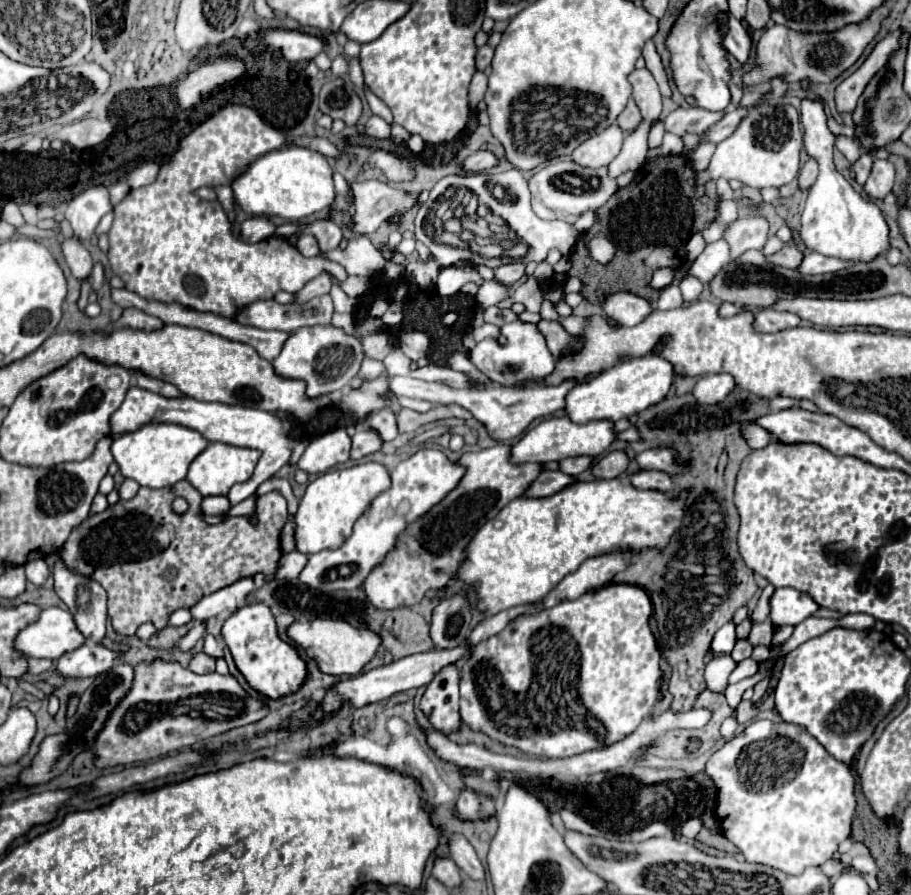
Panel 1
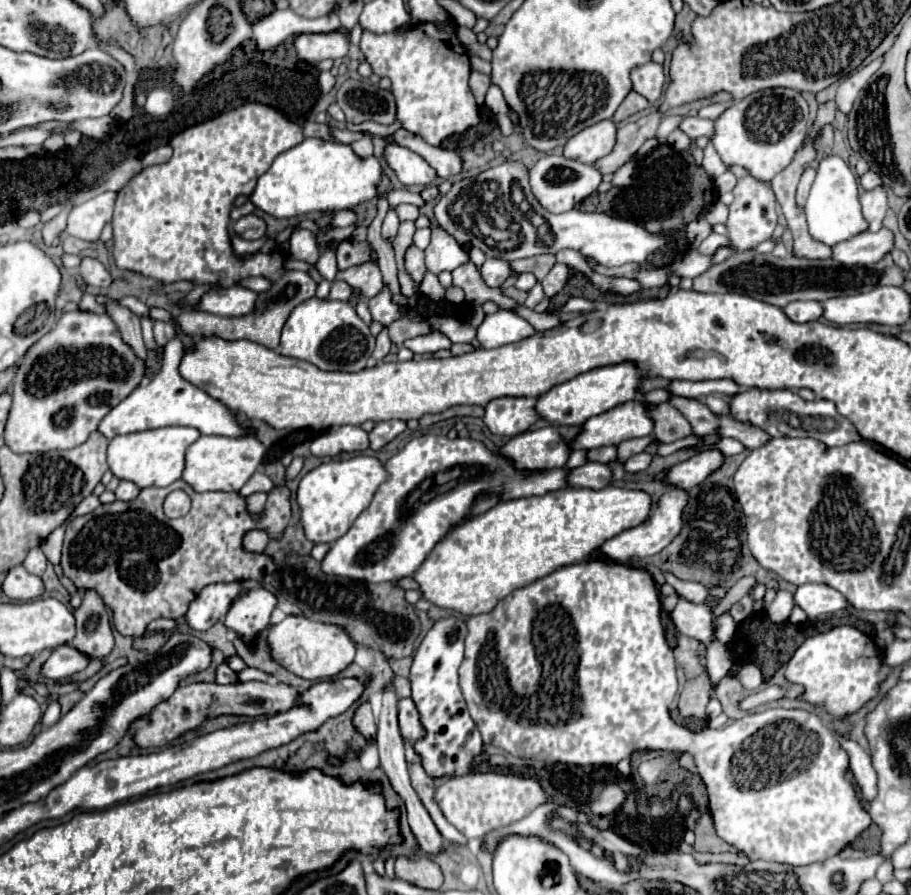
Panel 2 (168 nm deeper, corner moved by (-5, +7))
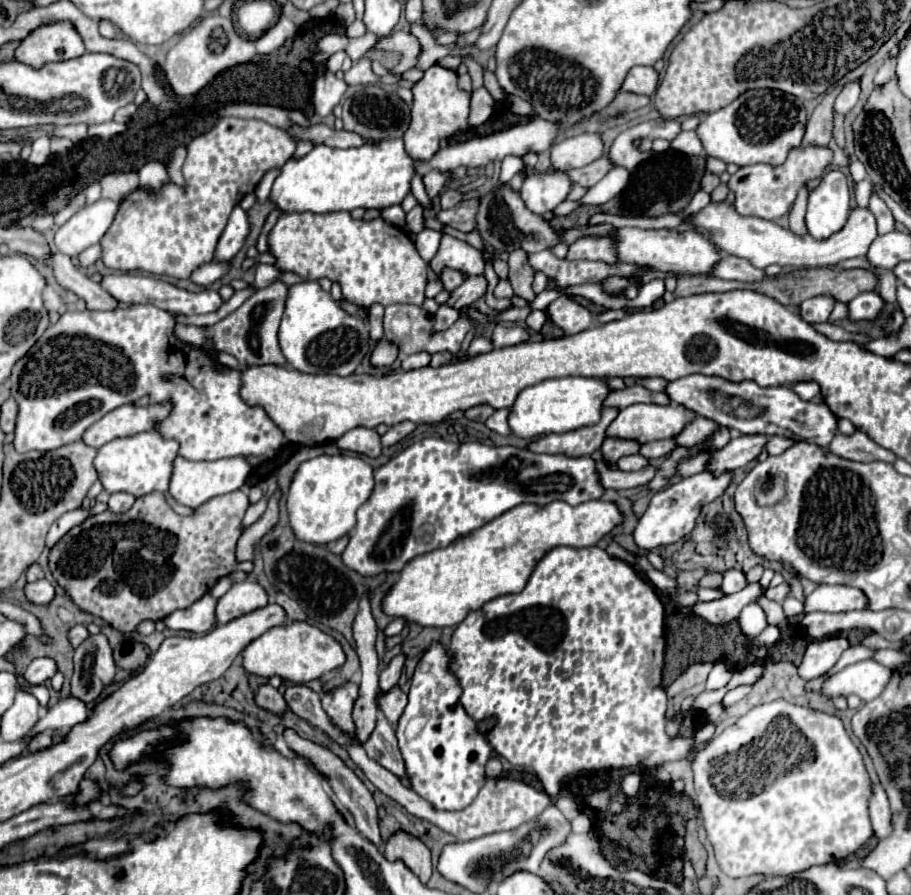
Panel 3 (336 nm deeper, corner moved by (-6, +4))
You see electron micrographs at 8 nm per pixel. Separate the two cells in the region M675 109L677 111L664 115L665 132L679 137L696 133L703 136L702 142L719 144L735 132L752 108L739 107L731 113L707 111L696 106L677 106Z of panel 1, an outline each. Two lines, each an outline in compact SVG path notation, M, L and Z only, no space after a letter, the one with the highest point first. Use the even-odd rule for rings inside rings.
M696 106L675 107L677 111L665 113L664 129L665 132L675 133L679 137L686 134L696 133L705 135L707 130L725 117L725 112L712 112Z
M739 107L731 113L726 113L725 117L717 124L710 127L702 137L702 142L712 142L719 144L723 139L730 137L735 129L739 127L741 121L749 115L751 107Z

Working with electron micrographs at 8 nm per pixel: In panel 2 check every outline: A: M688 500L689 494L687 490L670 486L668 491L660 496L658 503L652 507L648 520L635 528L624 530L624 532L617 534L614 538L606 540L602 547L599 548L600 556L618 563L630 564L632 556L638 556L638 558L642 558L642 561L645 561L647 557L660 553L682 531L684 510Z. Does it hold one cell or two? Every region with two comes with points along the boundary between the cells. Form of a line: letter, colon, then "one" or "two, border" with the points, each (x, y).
A: one

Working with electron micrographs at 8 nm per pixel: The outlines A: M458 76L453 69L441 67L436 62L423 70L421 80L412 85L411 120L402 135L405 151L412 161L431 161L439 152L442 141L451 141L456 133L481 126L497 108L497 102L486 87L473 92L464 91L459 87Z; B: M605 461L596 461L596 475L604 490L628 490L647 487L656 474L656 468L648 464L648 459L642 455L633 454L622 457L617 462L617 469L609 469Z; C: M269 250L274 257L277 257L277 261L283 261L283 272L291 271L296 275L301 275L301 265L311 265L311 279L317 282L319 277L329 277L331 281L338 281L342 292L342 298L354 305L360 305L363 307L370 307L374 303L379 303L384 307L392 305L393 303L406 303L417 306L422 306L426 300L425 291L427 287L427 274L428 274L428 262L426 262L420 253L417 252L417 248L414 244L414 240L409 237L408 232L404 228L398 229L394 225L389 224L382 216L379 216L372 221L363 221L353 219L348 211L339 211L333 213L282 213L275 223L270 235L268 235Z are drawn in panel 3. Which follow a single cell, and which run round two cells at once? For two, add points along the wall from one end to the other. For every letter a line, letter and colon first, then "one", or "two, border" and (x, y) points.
A: two, border (472, 92), (468, 107), (468, 125), (470, 128)
B: two, border (647, 463), (641, 469), (634, 471), (617, 468)
C: one

